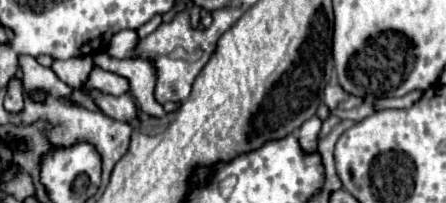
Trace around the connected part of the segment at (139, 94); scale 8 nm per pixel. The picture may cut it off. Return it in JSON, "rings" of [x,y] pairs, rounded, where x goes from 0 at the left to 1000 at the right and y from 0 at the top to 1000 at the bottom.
{"rings":[[[242,261],[211,271],[211,310],[287,399],[291,458],[305,488],[305,507],[314,517],[323,567],[332,567],[332,576],[363,576],[368,567],[363,517],[354,517],[341,478],[341,438],[350,409],[350,350],[341,330],[341,310],[332,320],[332,300],[296,291],[296,281],[251,291]]]}

